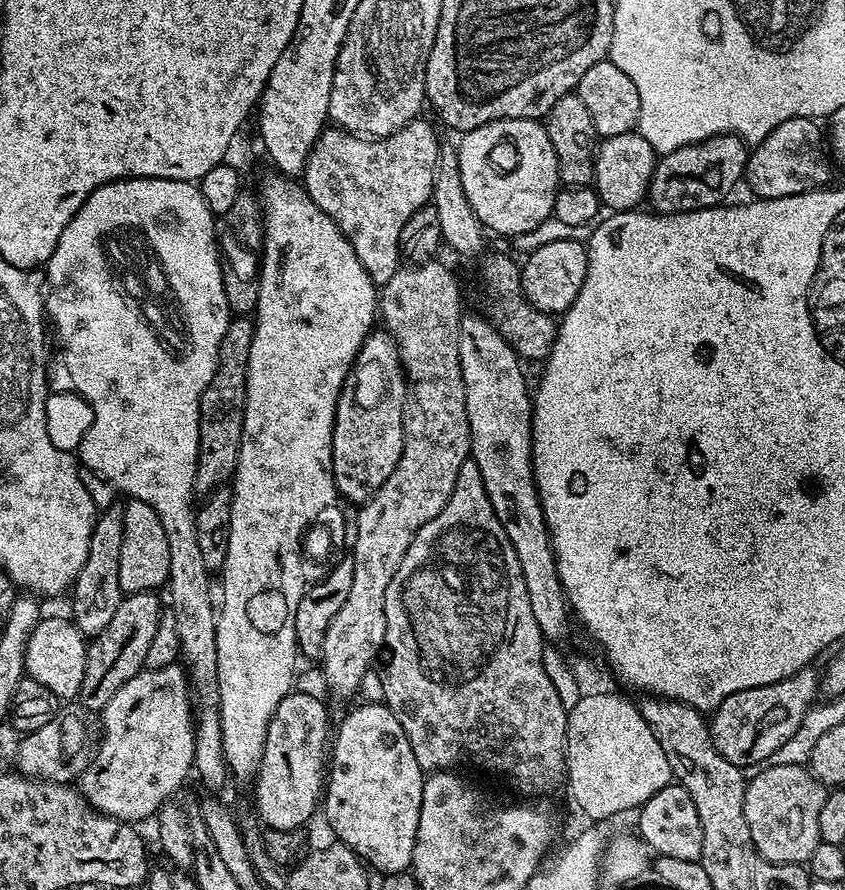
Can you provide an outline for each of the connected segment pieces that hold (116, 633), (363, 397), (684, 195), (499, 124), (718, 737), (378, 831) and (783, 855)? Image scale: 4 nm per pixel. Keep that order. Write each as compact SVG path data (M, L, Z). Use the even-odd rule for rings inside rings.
M133 592L125 595L109 625L100 631L88 644L86 672L83 674L82 690L79 699L81 705L90 712L100 712L114 696L118 687L124 686L144 668L146 653L150 641L154 638L158 622L162 615L159 595L153 592Z
M373 330L364 339L362 346L356 355L356 361L352 363L352 369L348 372L348 377L344 380L344 385L340 391L340 397L336 403L336 417L334 418L334 430L332 431L332 473L336 483L336 491L341 497L353 500L356 506L363 505L365 500L369 500L377 490L394 474L394 466L398 466L398 458L402 458L402 446L404 445L404 403L408 397L408 381L404 379L404 367L400 361L400 351L396 345L396 339L387 330Z
M711 136L701 144L682 146L673 152L663 153L656 161L656 173L648 187L647 203L657 213L661 212L693 212L703 208L717 207L729 199L728 196L736 188L736 183L743 181L744 168L747 166L750 148L737 136Z
M495 120L486 126L478 126L463 133L459 140L456 153L458 170L462 170L462 188L466 190L466 198L469 199L474 214L478 214L489 233L497 232L500 236L515 238L546 222L546 218L552 215L554 198L562 183L554 145L540 120Z
M812 666L803 668L790 678L782 678L770 686L754 686L750 690L738 690L738 694L730 694L730 698L723 700L715 708L710 720L712 745L718 750L718 754L722 754L726 762L734 762L734 766L745 770L751 769L751 764L763 765L770 758L770 754L774 754L787 739L795 734L795 731L802 725L802 720L809 708L817 699L815 696L818 696L822 676L814 669L815 667Z
M383 702L377 704L360 704L340 724L340 729L335 729L334 743L330 748L330 767L326 772L326 791L322 796L322 816L328 819L332 832L337 841L350 847L357 853L360 859L369 869L377 868L380 874L409 871L412 855L414 854L414 842L418 834L418 818L422 810L422 790L426 774L418 766L418 758L414 758L414 750L410 746L410 738L406 738L406 730L402 730L402 722L391 712L388 705Z
M803 764L764 766L757 772L760 773L753 780L751 777L744 789L744 809L746 826L750 826L750 838L759 859L775 864L804 864L810 854L814 854L814 846L822 843L818 834L818 814L822 811L822 802L826 802L829 789Z

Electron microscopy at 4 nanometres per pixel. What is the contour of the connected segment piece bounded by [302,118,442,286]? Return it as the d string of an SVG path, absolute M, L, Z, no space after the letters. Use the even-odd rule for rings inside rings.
M424 118L411 120L405 128L389 136L369 138L358 136L335 126L325 127L316 145L310 150L308 161L304 163L302 183L308 196L337 224L342 234L354 246L358 262L366 266L372 283L383 286L394 278L402 266L402 230L410 222L410 214L432 199L432 187L436 177L436 163L440 157L442 141Z

